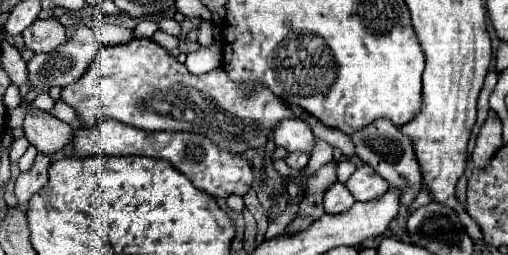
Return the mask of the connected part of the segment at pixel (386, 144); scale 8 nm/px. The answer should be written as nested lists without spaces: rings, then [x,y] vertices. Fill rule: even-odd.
[[[384,118],[354,132],[350,138],[356,146],[356,156],[360,160],[370,164],[390,186],[404,186],[402,202],[410,206],[422,188],[422,172],[420,172],[420,164],[416,162],[412,140],[404,136],[398,126],[394,126],[390,120],[384,120]]]

